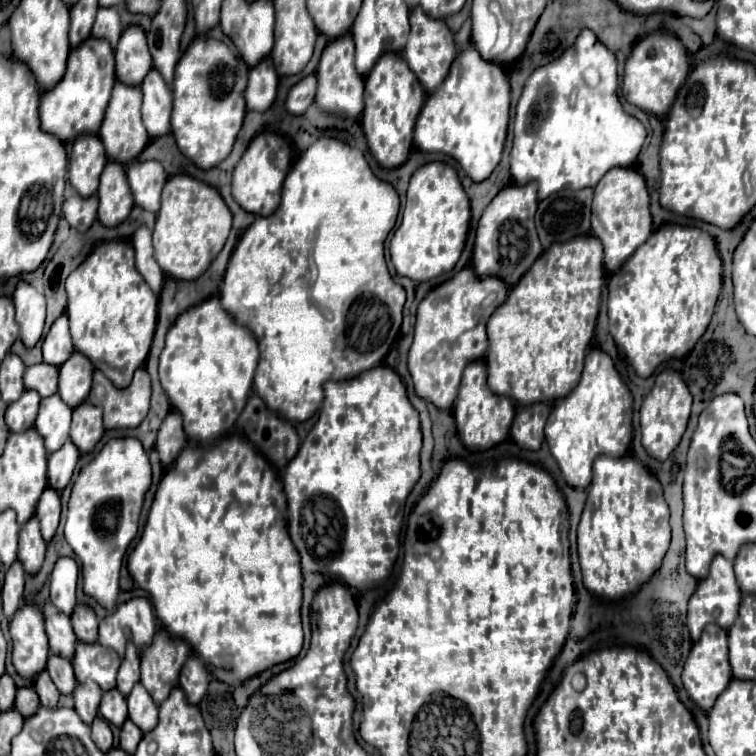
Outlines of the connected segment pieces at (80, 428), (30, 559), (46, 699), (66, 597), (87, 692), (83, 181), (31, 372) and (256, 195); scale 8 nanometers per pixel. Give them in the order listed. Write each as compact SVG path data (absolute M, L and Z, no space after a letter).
M83 401L73 409L71 423L71 441L77 445L81 453L89 453L97 441L103 437L103 421L101 409L89 401Z
M33 515L19 531L19 561L27 567L27 573L37 573L45 557L45 539L37 515Z
M41 671L35 679L35 691L41 699L41 705L43 707L57 707L57 701L59 701L59 689L55 687L55 683L51 681L49 673L47 671Z
M59 557L51 573L51 603L67 615L71 615L77 603L75 599L77 577L79 577L77 563L71 557Z
M85 681L85 683L77 683L75 691L73 691L73 701L75 701L75 711L79 713L79 717L89 725L91 719L95 719L97 715L97 707L99 707L99 699L101 699L103 691L95 681Z
M79 135L69 157L69 181L81 197L89 197L99 187L99 175L107 163L105 147L97 135Z
M37 363L27 367L23 381L27 389L35 389L41 397L49 397L57 391L57 375L59 375L59 369L55 365Z
M273 131L257 133L251 139L249 147L245 149L243 157L239 159L239 163L233 171L235 201L245 211L251 211L255 215L271 215L271 211L275 211L275 207L281 201L281 189L283 189L285 175L291 167L291 159L293 159L293 149L283 135L273 133Z

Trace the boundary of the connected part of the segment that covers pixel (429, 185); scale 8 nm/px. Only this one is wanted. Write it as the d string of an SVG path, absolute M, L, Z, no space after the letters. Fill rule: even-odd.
M445 161L421 165L411 175L403 219L389 243L389 255L397 273L421 283L451 271L465 245L469 217L469 199L457 177L457 171Z

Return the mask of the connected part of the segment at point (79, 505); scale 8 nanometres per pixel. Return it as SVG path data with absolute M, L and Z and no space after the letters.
M135 437L109 439L101 451L81 467L69 497L65 539L81 561L83 589L103 607L113 607L119 593L119 569L129 543L137 535L145 491L151 485L149 457Z

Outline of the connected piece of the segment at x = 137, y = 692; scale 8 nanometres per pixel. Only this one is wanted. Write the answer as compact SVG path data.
M141 681L135 683L131 695L127 697L127 705L129 705L129 719L141 727L143 733L151 731L151 727L155 727L157 723L157 705L151 699L151 695L147 693L147 689L141 685Z

